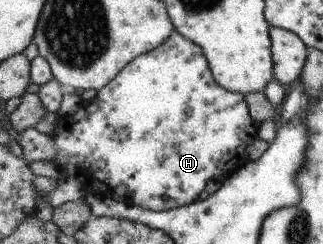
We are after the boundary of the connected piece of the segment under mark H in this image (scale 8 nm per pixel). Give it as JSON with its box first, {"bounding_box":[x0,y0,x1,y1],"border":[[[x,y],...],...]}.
{"bounding_box":[20,30,254,211],"border":[[[176,30],[172,34],[172,38],[168,42],[164,42],[160,48],[136,58],[130,66],[126,66],[126,70],[114,82],[110,82],[106,88],[98,91],[97,97],[92,104],[81,104],[79,110],[69,117],[68,124],[64,126],[64,130],[58,136],[42,134],[36,126],[28,128],[26,132],[20,132],[24,156],[30,162],[53,162],[67,177],[78,178],[82,184],[85,184],[85,188],[89,192],[93,191],[94,193],[110,196],[114,200],[129,205],[142,206],[142,208],[154,211],[170,211],[194,204],[194,198],[202,192],[202,188],[206,188],[208,180],[214,178],[216,172],[234,172],[238,168],[238,162],[236,162],[238,158],[242,158],[242,164],[248,160],[246,146],[252,144],[252,136],[254,136],[254,134],[250,134],[250,130],[254,130],[254,120],[250,118],[251,111],[245,96],[220,86],[213,77],[213,73],[210,74],[210,72],[208,64],[204,62],[204,56],[202,56],[202,47],[196,46],[192,40],[188,40],[182,32]]]}

